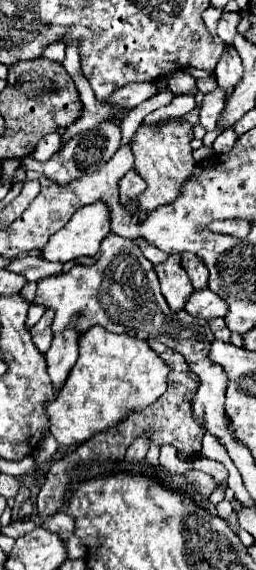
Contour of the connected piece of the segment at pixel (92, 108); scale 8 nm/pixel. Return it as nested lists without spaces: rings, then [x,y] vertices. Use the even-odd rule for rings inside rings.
[[[79,80],[79,82],[75,82],[75,86],[81,92],[81,102],[85,104],[85,110],[83,110],[79,122],[75,122],[71,128],[67,128],[67,132],[63,134],[63,142],[67,142],[75,134],[87,132],[91,126],[97,126],[99,122],[111,120],[111,114],[115,114],[113,106],[107,106],[107,102],[97,102],[87,80]]]

